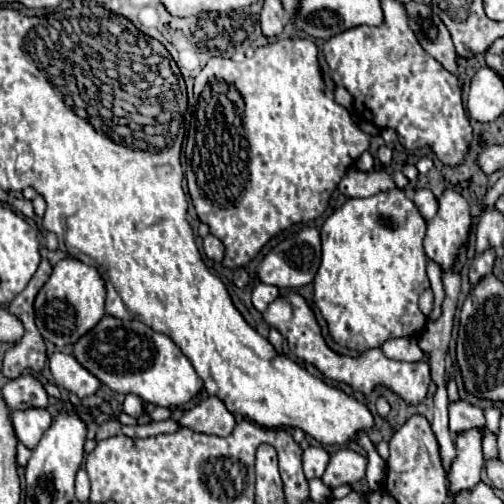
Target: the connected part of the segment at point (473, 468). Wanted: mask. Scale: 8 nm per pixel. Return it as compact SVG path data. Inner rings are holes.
M471 427L459 435L455 435L455 459L451 463L451 469L449 469L449 491L453 495L453 499L463 493L463 491L471 491L481 479L481 471L483 471L483 453L481 453L481 441L483 441L483 435L485 435L485 427Z

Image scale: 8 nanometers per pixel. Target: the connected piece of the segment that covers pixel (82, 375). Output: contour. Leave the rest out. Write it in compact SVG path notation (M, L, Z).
M53 353L49 367L57 385L63 385L67 391L77 393L79 397L93 395L99 389L99 379L89 373L73 355Z

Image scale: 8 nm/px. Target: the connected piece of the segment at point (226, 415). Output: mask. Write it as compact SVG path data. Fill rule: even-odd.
M207 395L193 409L183 413L179 425L189 427L197 433L227 437L235 427L235 417L227 411L225 403L219 397Z

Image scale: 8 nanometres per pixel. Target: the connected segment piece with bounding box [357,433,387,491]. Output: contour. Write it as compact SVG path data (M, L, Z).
M359 433L357 443L359 443L367 453L367 482L369 488L375 491L377 487L381 487L387 475L386 461L379 456L375 447L373 447L373 443L371 443L371 439L369 439L365 433Z

